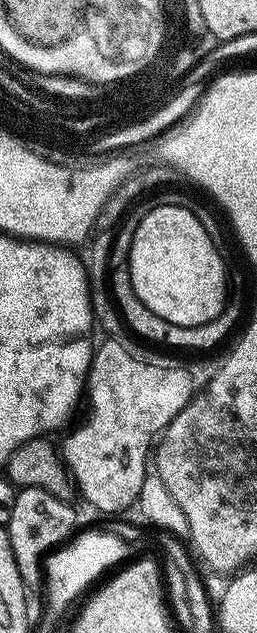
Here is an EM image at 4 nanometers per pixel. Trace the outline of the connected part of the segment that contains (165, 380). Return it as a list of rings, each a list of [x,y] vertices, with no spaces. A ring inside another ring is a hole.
[[[120,341],[99,342],[92,355],[92,368],[88,371],[86,395],[92,399],[92,414],[81,429],[76,429],[62,444],[62,456],[79,494],[96,509],[104,513],[120,513],[137,504],[140,488],[146,476],[144,464],[150,461],[150,446],[154,438],[178,414],[194,396],[192,377],[180,365],[159,365],[156,361],[143,361],[135,357]]]

